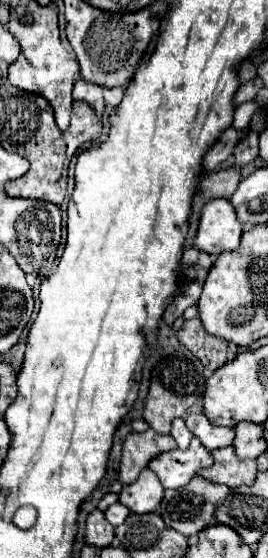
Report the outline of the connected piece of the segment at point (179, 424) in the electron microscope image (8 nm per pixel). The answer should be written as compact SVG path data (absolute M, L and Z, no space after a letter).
M174 419L174 421L172 421L172 431L170 431L170 435L174 437L178 449L186 449L186 447L190 445L190 441L192 441L192 433L188 433L188 429L186 429L186 425L184 425L184 419Z

